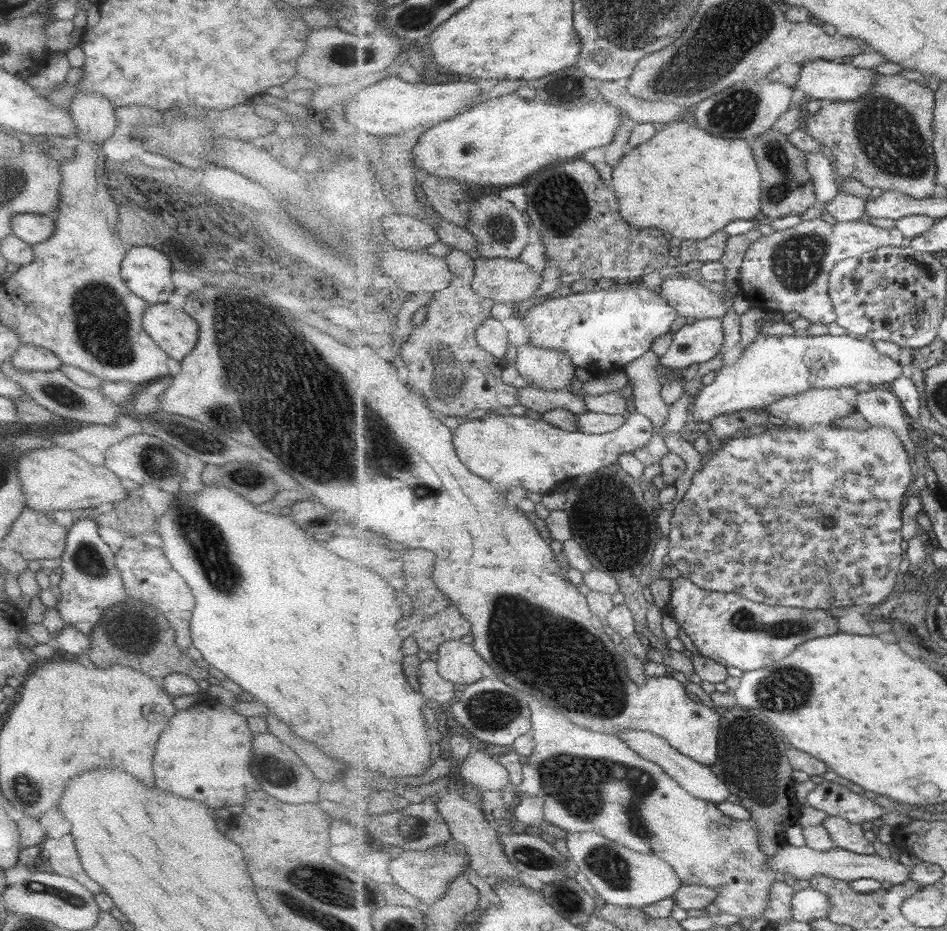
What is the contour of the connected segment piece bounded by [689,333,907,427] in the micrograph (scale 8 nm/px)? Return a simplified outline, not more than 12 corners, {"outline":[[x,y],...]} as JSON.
{"outline":[[761,333],[689,407],[701,426],[907,373],[849,334]]}

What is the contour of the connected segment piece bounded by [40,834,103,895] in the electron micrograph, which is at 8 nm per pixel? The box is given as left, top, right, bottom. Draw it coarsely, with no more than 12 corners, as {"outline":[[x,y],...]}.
{"outline":[[69,834],[44,838],[53,873],[73,878],[93,895],[103,891],[81,870]]}

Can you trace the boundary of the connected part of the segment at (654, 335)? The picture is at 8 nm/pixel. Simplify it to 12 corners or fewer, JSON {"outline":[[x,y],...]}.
{"outline":[[638,283],[553,296],[529,344],[624,370],[680,315]]}

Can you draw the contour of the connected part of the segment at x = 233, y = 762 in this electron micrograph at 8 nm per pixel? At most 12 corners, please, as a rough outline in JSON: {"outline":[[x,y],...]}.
{"outline":[[229,703],[176,710],[155,786],[210,808],[260,789],[246,717]]}

